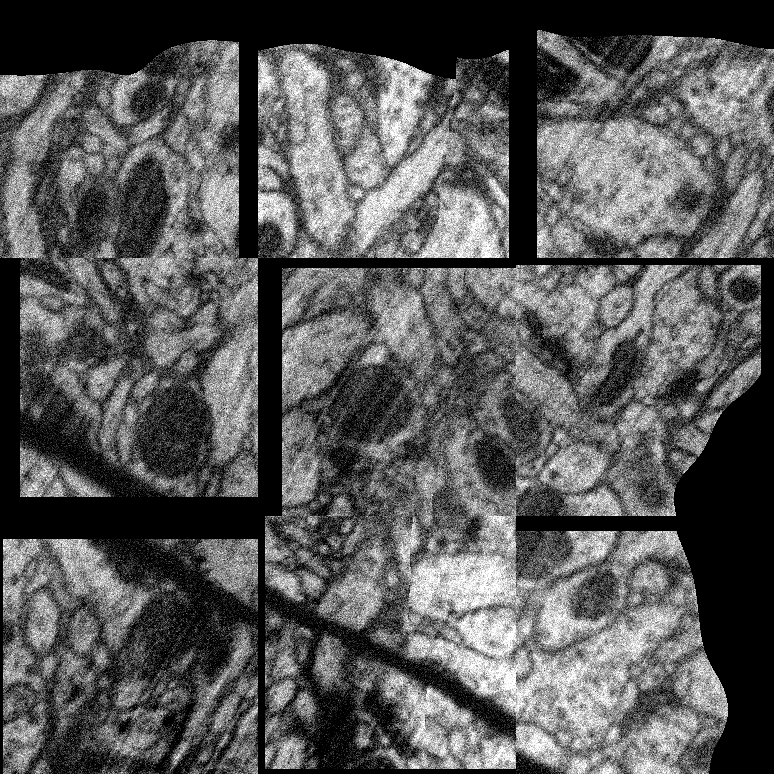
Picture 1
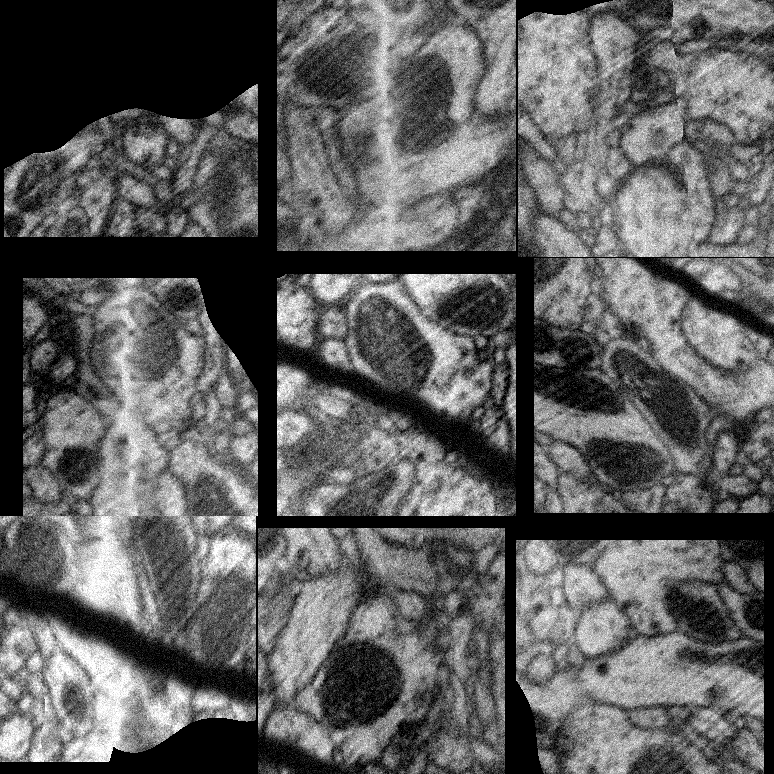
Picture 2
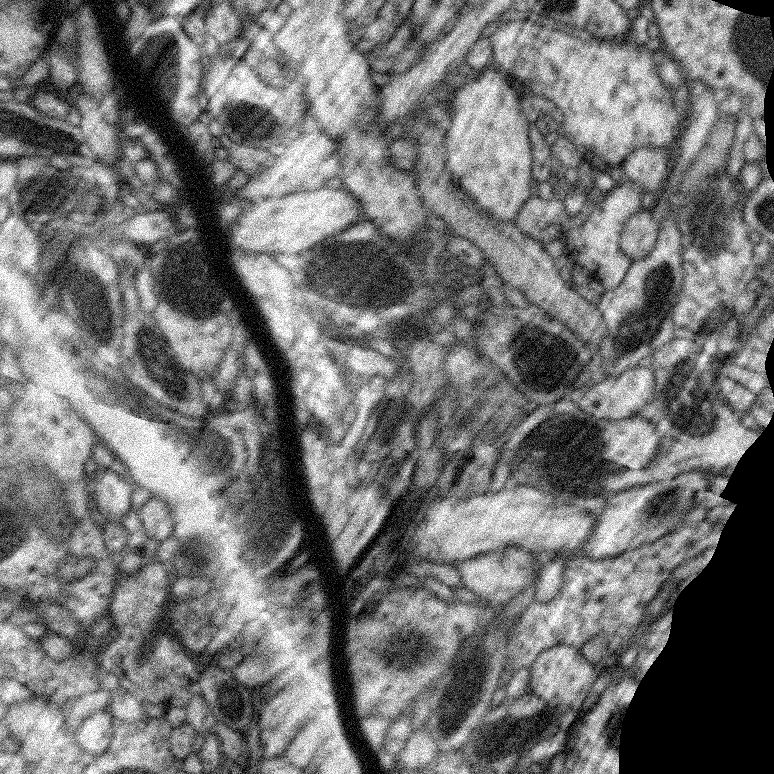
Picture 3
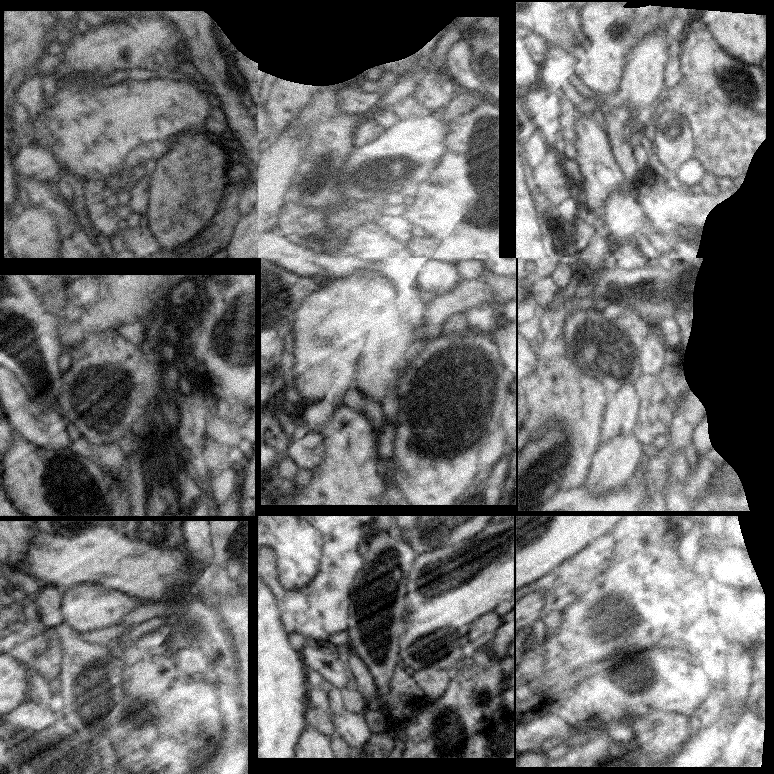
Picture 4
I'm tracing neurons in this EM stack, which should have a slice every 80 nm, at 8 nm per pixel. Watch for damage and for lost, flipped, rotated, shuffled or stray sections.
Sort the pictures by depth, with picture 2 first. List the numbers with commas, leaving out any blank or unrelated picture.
2, 4, 3, 1

